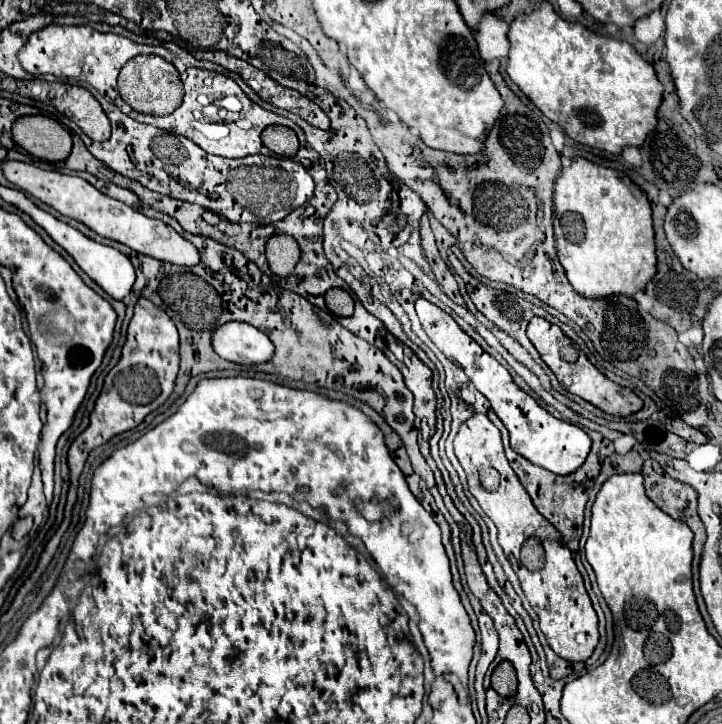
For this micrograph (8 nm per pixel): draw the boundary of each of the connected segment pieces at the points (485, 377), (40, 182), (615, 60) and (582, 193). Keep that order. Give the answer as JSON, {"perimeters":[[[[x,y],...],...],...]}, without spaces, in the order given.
{"perimeters":[[[[419,299],[415,307],[417,307],[417,315],[421,319],[421,325],[427,337],[443,351],[447,359],[451,359],[453,363],[459,363],[465,375],[477,387],[477,391],[481,391],[489,399],[491,409],[509,431],[513,451],[517,451],[531,463],[545,467],[547,471],[557,473],[557,475],[569,475],[571,471],[583,465],[591,449],[591,439],[581,427],[567,421],[559,421],[551,413],[547,413],[531,395],[519,389],[513,383],[509,371],[497,359],[493,359],[487,351],[483,351],[441,307],[429,303],[427,299]]],[[[3,161],[1,163],[1,171],[5,173],[3,177],[13,183],[15,187],[31,193],[33,197],[41,199],[43,203],[51,205],[55,211],[59,211],[61,215],[81,221],[83,225],[87,225],[89,229],[93,229],[95,233],[99,233],[101,237],[119,241],[143,255],[155,257],[159,261],[169,261],[175,265],[185,265],[185,267],[193,267],[201,261],[199,251],[195,249],[195,245],[191,245],[187,239],[183,239],[173,227],[165,225],[159,219],[151,219],[145,217],[143,213],[139,213],[137,209],[103,195],[101,191],[97,191],[91,183],[87,183],[81,177],[73,177],[73,175],[63,175],[57,171],[45,171],[41,167],[29,165],[29,163],[21,163],[21,161]]],[[[543,1],[531,15],[517,15],[509,29],[509,65],[511,81],[531,99],[531,103],[553,123],[557,123],[573,141],[619,155],[623,147],[641,147],[647,135],[657,127],[657,109],[663,101],[663,85],[655,69],[629,43],[599,37],[579,23],[561,19],[551,3]]],[[[575,157],[571,167],[561,169],[555,181],[555,249],[571,287],[587,299],[603,299],[609,295],[633,297],[637,291],[645,291],[647,283],[657,273],[655,233],[651,219],[651,205],[645,193],[629,181],[627,175],[599,167],[587,159]]]]}

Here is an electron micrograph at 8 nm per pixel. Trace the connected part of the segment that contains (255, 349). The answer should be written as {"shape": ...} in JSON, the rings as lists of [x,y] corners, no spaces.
{"shape":[[[229,321],[213,331],[211,345],[215,353],[233,363],[263,363],[273,357],[269,337],[243,321]]]}

